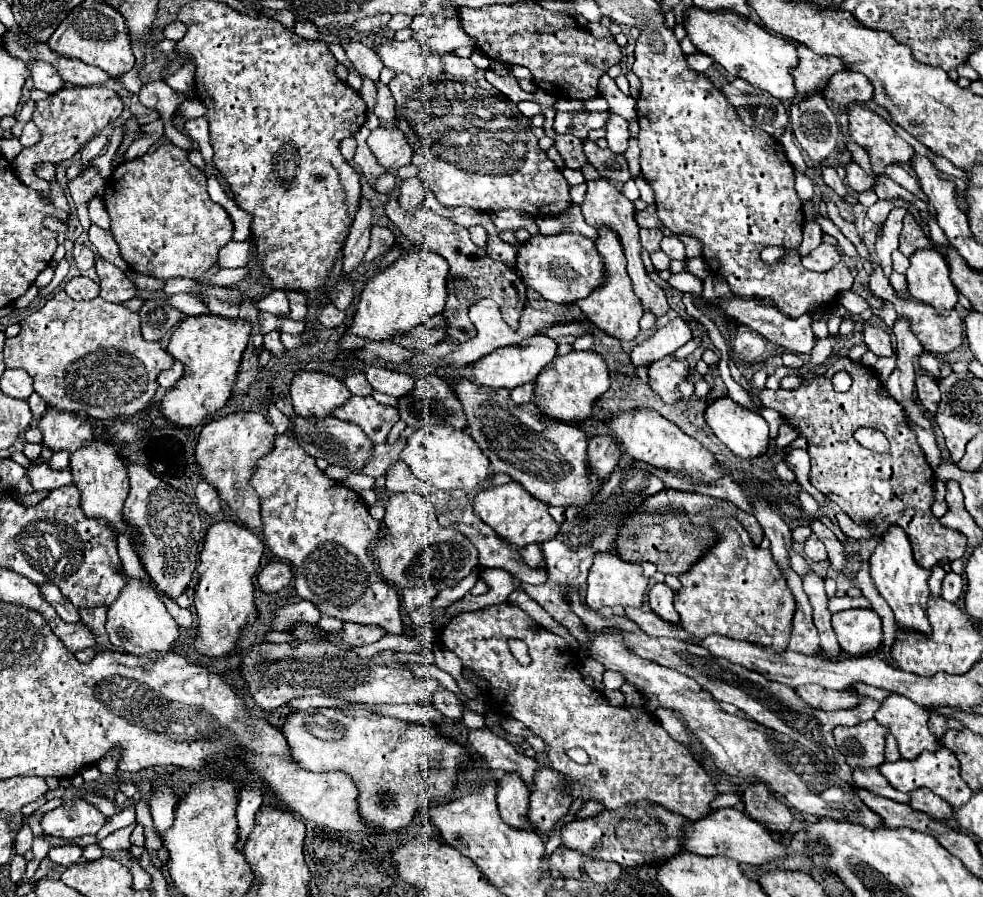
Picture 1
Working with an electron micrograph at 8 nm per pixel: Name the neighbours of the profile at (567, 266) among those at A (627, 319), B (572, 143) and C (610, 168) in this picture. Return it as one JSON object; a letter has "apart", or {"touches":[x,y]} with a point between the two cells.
{"A":{"touches":[605,273]},"B":"apart","C":"apart"}

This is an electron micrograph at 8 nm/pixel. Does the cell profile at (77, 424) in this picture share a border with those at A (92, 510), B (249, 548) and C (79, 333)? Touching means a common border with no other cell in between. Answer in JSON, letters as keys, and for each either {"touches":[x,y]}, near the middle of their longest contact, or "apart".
{"A":{"touches":[82,446]},"B":"apart","C":{"touches":[69,411]}}

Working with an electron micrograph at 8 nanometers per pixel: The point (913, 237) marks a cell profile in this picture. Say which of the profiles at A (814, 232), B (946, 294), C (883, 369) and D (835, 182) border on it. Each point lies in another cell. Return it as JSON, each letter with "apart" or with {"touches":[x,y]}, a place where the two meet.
{"A":"apart","B":{"touches":[923,248]},"C":"apart","D":"apart"}

